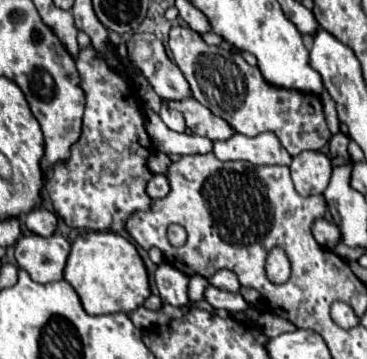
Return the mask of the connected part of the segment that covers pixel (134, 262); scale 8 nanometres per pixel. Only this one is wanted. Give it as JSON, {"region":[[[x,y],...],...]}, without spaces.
{"region":[[[86,231],[72,243],[66,263],[64,279],[80,295],[80,301],[90,315],[106,313],[132,313],[150,297],[148,271],[136,247],[122,235],[112,231]]]}

